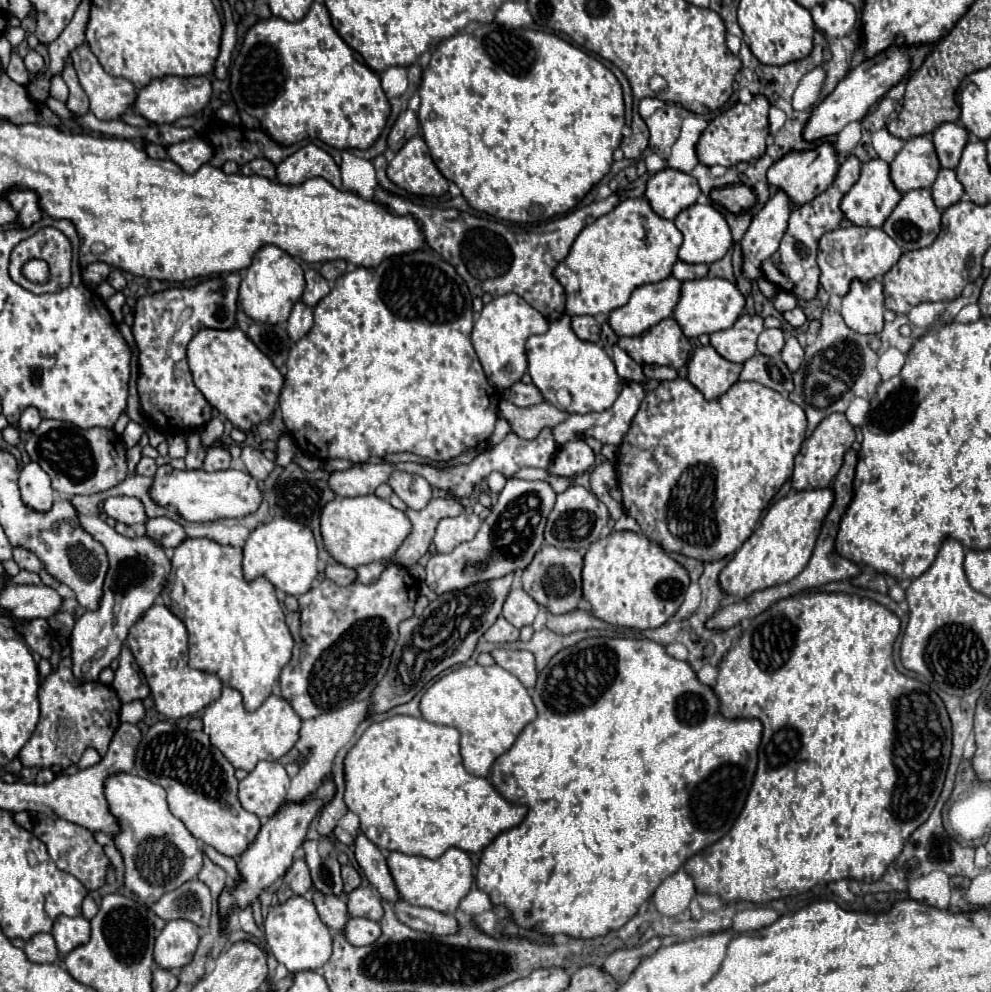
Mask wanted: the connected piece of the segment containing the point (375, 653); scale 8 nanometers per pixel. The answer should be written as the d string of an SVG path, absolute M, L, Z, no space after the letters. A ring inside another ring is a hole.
M389 565L371 585L351 583L347 587L339 587L329 579L317 583L309 593L299 597L299 603L307 603L301 607L303 651L299 665L295 669L283 669L281 673L281 697L295 707L295 713L301 719L313 719L353 701L367 699L389 669L389 659L399 639L399 623L413 617L415 599L417 585L409 571L401 565Z

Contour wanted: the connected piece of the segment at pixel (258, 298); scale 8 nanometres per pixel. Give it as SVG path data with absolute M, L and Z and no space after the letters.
M267 245L259 249L253 257L251 267L239 287L239 303L243 311L257 323L283 323L289 319L291 307L301 299L305 289L305 277L301 265L283 249Z

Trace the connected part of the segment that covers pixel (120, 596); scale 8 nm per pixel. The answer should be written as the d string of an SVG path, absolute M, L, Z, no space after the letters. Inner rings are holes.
M79 513L81 527L89 531L99 543L105 545L109 555L109 571L103 585L103 597L95 611L85 611L73 627L71 633L71 657L73 657L73 673L81 681L95 681L101 669L109 667L109 663L121 653L121 647L127 639L129 629L141 619L141 615L155 603L161 595L163 585L171 571L171 561L165 555L163 547L155 543L151 537L125 537L119 535L113 527L97 517L87 517ZM121 569L129 569L137 575L137 581L131 581Z

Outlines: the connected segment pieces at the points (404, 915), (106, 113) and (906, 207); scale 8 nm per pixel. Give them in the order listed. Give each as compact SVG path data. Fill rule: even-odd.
M397 899L393 903L393 911L403 925L415 931L425 931L425 933L435 933L435 935L449 935L457 931L457 921L453 915L445 915L445 913L425 909L425 907L415 907L403 899Z
M81 45L77 47L73 53L71 53L71 59L73 59L73 67L79 75L79 83L83 87L83 91L87 93L89 97L89 103L91 103L91 113L101 119L101 121L113 121L113 119L121 119L121 115L125 115L135 99L137 99L137 89L133 87L131 81L127 79L121 79L121 77L113 77L109 73L103 71L103 67L99 65L97 57L91 53L91 49L87 45Z
M929 189L907 191L883 223L883 231L903 249L923 249L941 231L941 211L935 207Z

